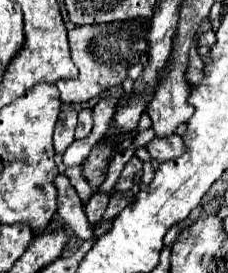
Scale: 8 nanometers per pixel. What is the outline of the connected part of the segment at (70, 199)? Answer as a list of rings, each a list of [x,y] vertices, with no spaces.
[[[58,173],[54,179],[54,185],[58,189],[58,215],[62,217],[64,225],[70,227],[82,241],[94,237],[94,229],[86,219],[84,205],[76,189],[70,185],[68,177],[64,173]]]

